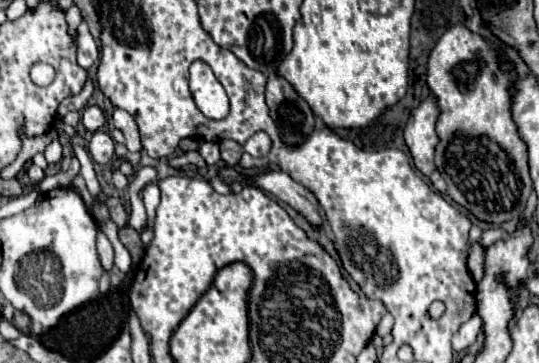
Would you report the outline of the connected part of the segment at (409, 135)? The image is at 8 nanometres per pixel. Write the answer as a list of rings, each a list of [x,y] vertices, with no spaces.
[[[430,96],[418,108],[412,110],[410,120],[404,128],[404,140],[414,158],[414,166],[424,176],[430,176],[434,172],[434,148],[438,144],[438,136],[434,130],[436,116],[436,100]]]

